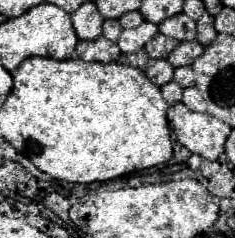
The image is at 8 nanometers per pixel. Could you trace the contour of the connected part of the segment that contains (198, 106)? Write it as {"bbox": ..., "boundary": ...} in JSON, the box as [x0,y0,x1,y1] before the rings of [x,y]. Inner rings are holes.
{"bbox":[183,86,205,112],"boundary":[[[195,86],[183,90],[183,102],[193,112],[205,112],[205,102],[203,102],[203,98],[201,98],[201,94],[199,94],[199,90]]]}

